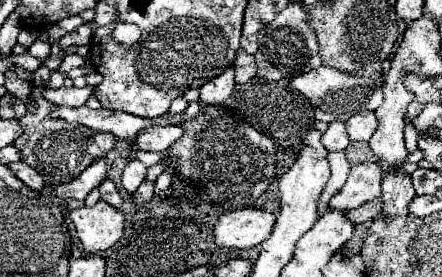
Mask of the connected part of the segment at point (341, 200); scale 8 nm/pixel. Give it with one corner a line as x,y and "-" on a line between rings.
355,164
351,166
345,186
329,200
329,210
351,210
381,196
381,166

